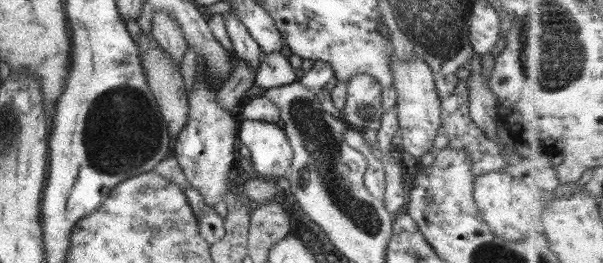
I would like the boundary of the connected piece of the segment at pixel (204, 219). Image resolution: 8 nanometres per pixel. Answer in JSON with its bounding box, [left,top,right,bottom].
[183,189,225,244]

